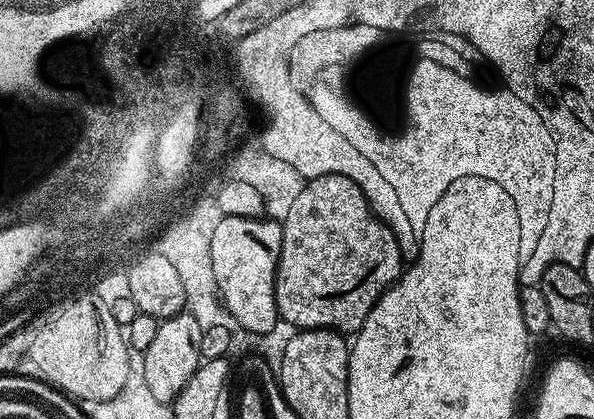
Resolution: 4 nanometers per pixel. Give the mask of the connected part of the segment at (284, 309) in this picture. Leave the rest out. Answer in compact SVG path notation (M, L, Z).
M332 172L326 176L313 176L305 183L298 198L291 204L290 214L282 221L284 233L282 234L282 250L276 267L276 310L281 321L284 320L296 330L306 328L331 328L341 334L355 334L360 331L362 322L366 322L366 314L378 302L378 298L396 283L402 271L402 261L399 254L398 242L390 229L372 212L362 190L350 177Z

